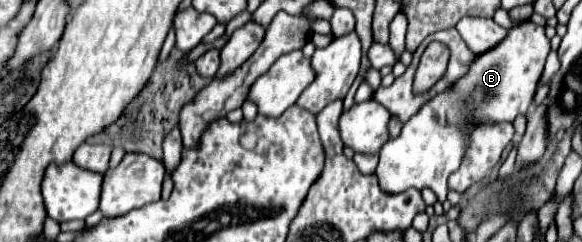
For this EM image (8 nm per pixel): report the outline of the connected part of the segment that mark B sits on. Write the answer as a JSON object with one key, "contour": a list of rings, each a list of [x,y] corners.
{"contour":[[[525,21],[509,29],[509,35],[495,51],[487,51],[475,59],[465,79],[459,79],[451,89],[423,105],[421,111],[403,125],[401,135],[381,147],[379,165],[375,169],[381,191],[395,195],[409,187],[419,191],[427,187],[445,203],[447,177],[461,165],[469,123],[499,123],[525,115],[533,103],[549,51],[551,41],[545,37],[543,27]]]}

